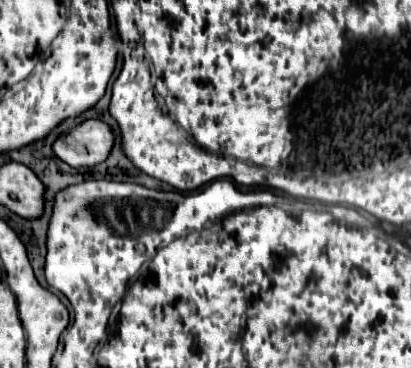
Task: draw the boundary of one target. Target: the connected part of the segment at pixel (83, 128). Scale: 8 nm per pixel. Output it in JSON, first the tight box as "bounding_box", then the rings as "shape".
{"bounding_box":[52,120,114,168],"shape":[[[86,120],[86,122],[78,124],[78,126],[62,132],[58,136],[58,140],[52,144],[52,150],[68,166],[80,168],[80,166],[94,166],[94,164],[104,162],[108,158],[110,150],[112,150],[112,144],[114,144],[112,130],[104,122],[100,122],[100,120]]]}

